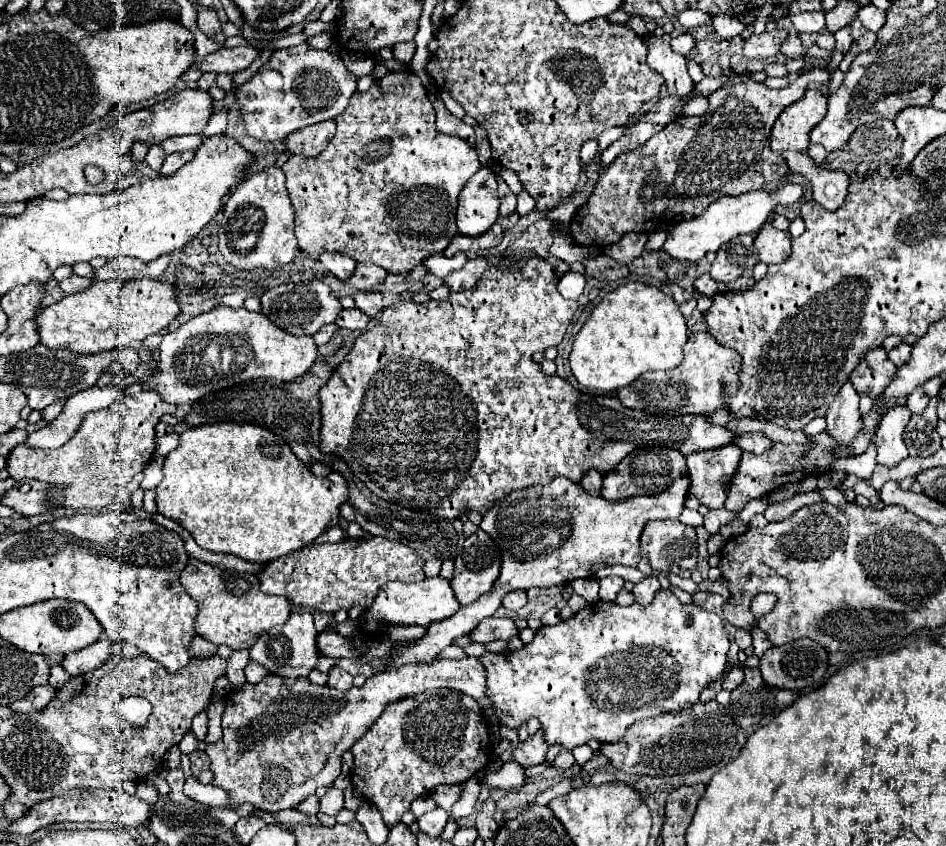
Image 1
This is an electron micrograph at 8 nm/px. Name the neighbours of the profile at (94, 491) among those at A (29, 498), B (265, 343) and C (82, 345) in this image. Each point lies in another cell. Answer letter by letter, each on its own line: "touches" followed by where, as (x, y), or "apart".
A: touches (41, 481)
B: touches (160, 397)
C: apart

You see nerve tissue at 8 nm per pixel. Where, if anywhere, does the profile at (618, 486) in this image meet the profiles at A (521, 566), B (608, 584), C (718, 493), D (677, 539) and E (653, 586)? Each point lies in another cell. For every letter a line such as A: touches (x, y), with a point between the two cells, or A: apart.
A: touches (641, 495)
B: apart
C: touches (686, 465)
D: apart
E: apart

